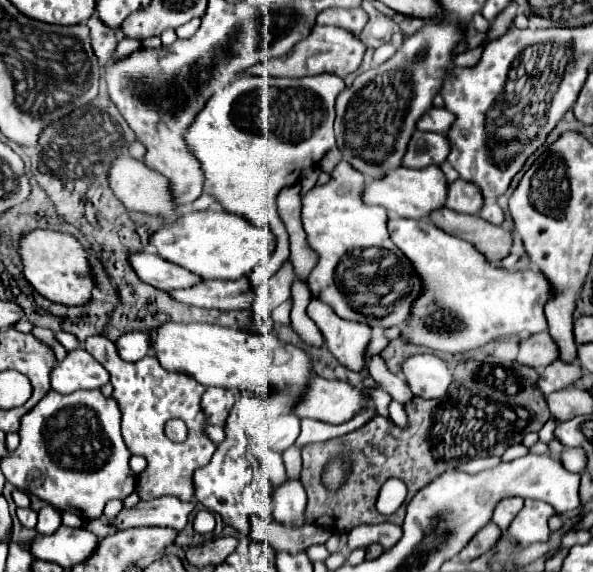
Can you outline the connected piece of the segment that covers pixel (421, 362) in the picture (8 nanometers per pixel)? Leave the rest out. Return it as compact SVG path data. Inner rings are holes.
M415 354L401 364L401 376L421 398L439 398L451 384L451 370L435 354Z

